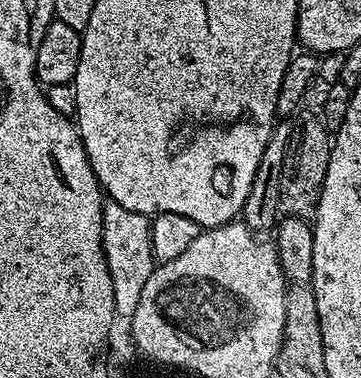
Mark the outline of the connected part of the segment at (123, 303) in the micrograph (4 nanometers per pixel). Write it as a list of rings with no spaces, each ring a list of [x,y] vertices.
[[[105,199],[102,214],[102,246],[106,266],[110,270],[110,282],[114,282],[116,315],[120,318],[131,318],[134,310],[138,310],[138,298],[142,298],[146,278],[150,278],[154,267],[151,219],[134,210],[126,210],[126,206],[118,206],[118,202]]]

